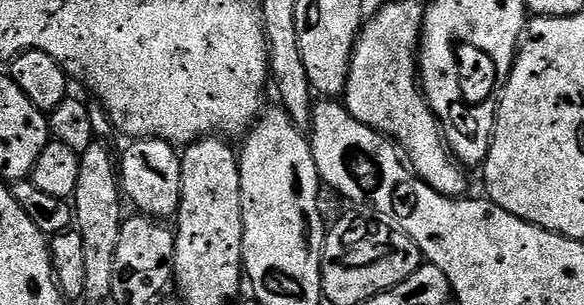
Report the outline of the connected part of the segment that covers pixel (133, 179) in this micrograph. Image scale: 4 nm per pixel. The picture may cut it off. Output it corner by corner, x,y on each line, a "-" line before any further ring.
138,139
123,155
120,155
120,182
125,198
135,203
137,210
151,217
173,216
178,210
178,202
182,200
182,160
175,144
167,143
164,139

